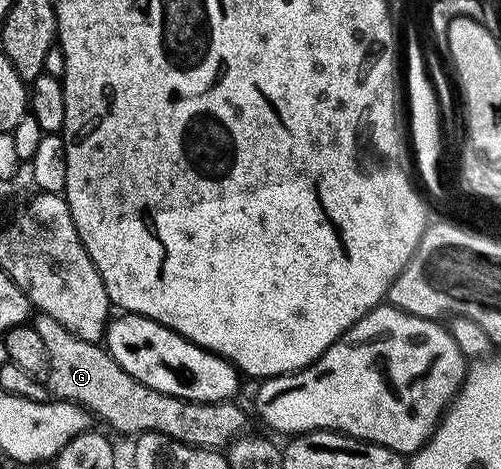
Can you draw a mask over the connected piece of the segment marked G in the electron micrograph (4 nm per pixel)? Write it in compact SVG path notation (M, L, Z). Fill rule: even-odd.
M40 312L34 313L31 324L35 332L39 332L39 337L43 340L43 345L47 347L47 360L49 361L49 380L48 388L50 395L54 399L62 402L73 402L77 406L89 411L94 419L106 422L113 430L118 430L121 434L166 434L166 439L172 440L177 444L187 446L203 446L206 448L225 448L234 438L242 433L245 426L245 414L236 405L236 401L228 402L188 402L186 398L176 398L167 396L155 388L147 388L135 376L123 372L119 364L109 355L104 345L79 340L59 320L51 320L51 316Z

